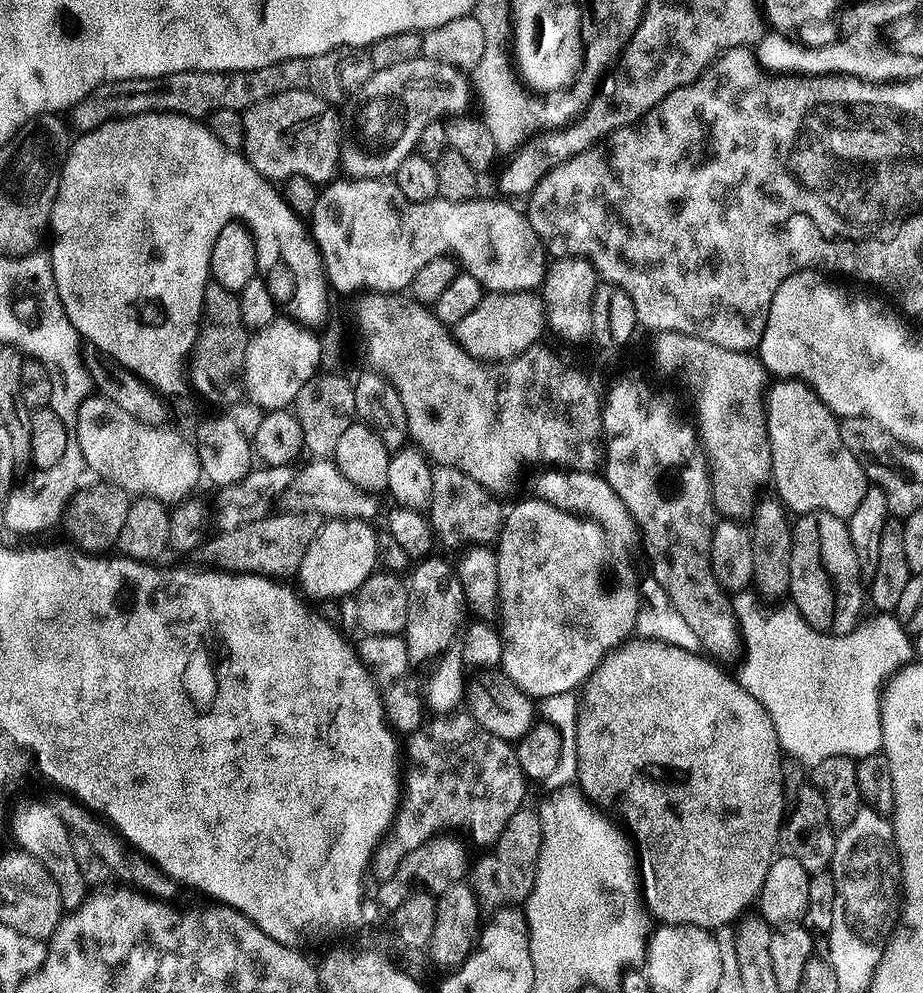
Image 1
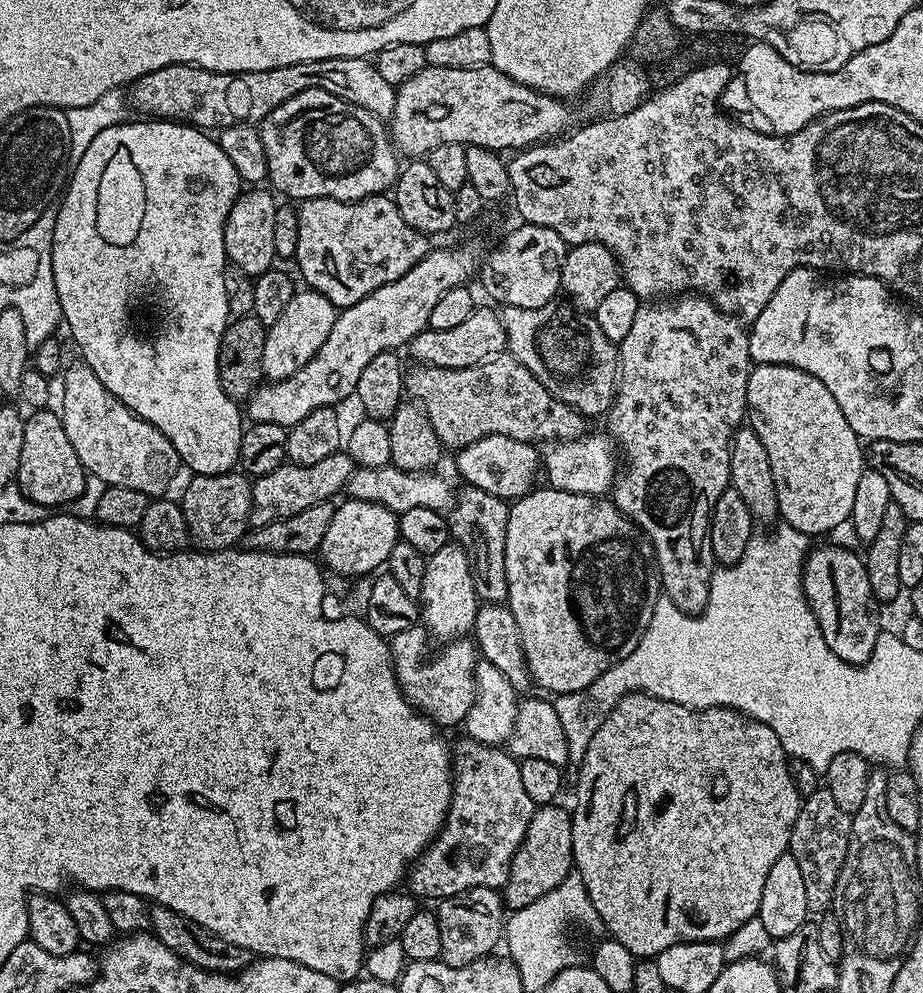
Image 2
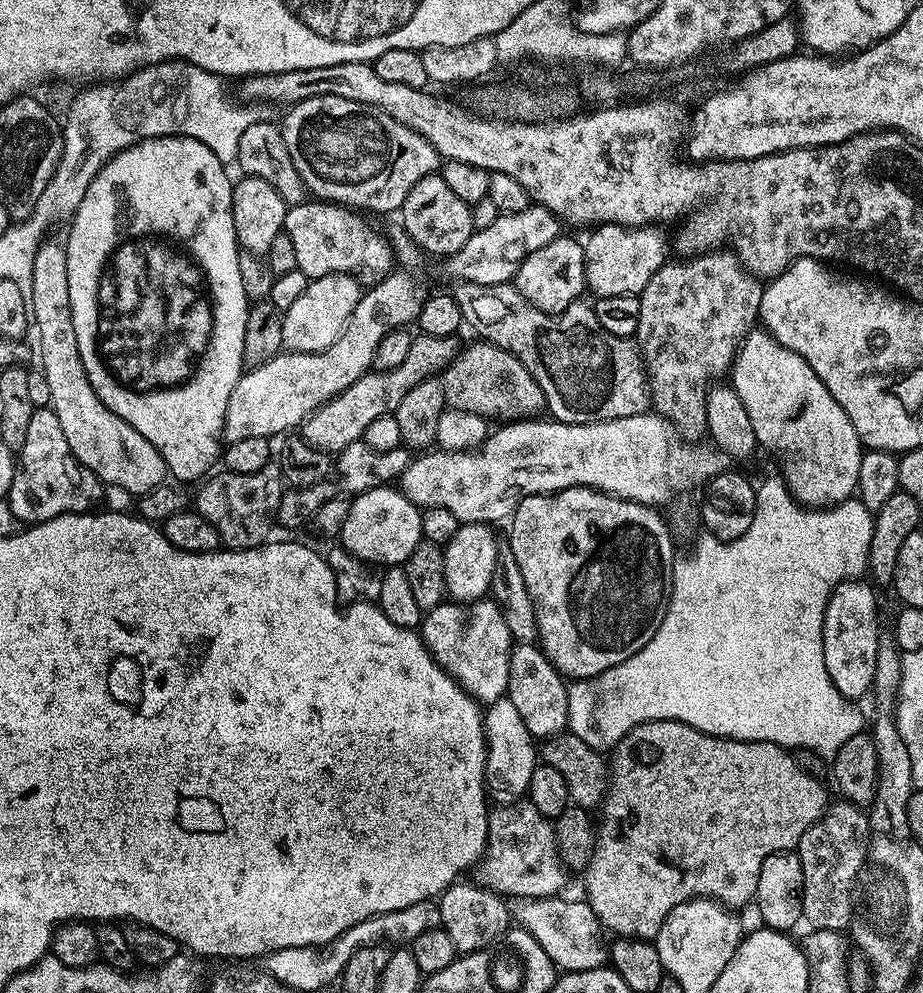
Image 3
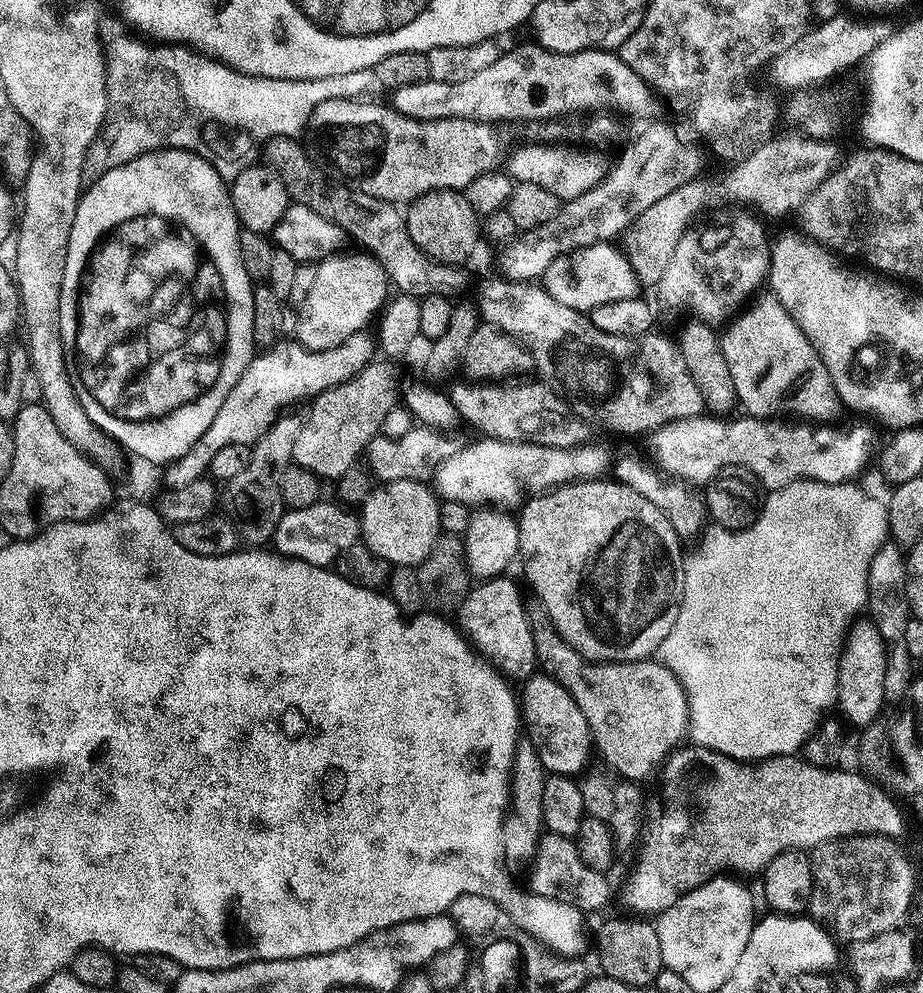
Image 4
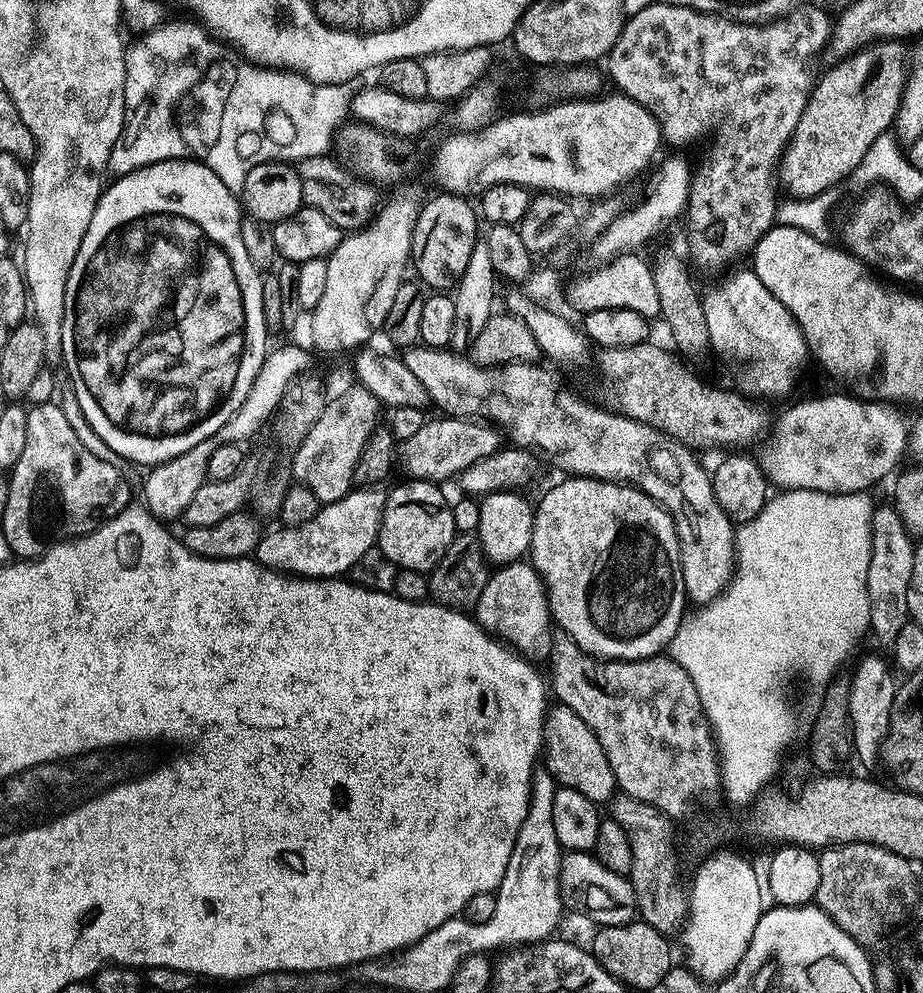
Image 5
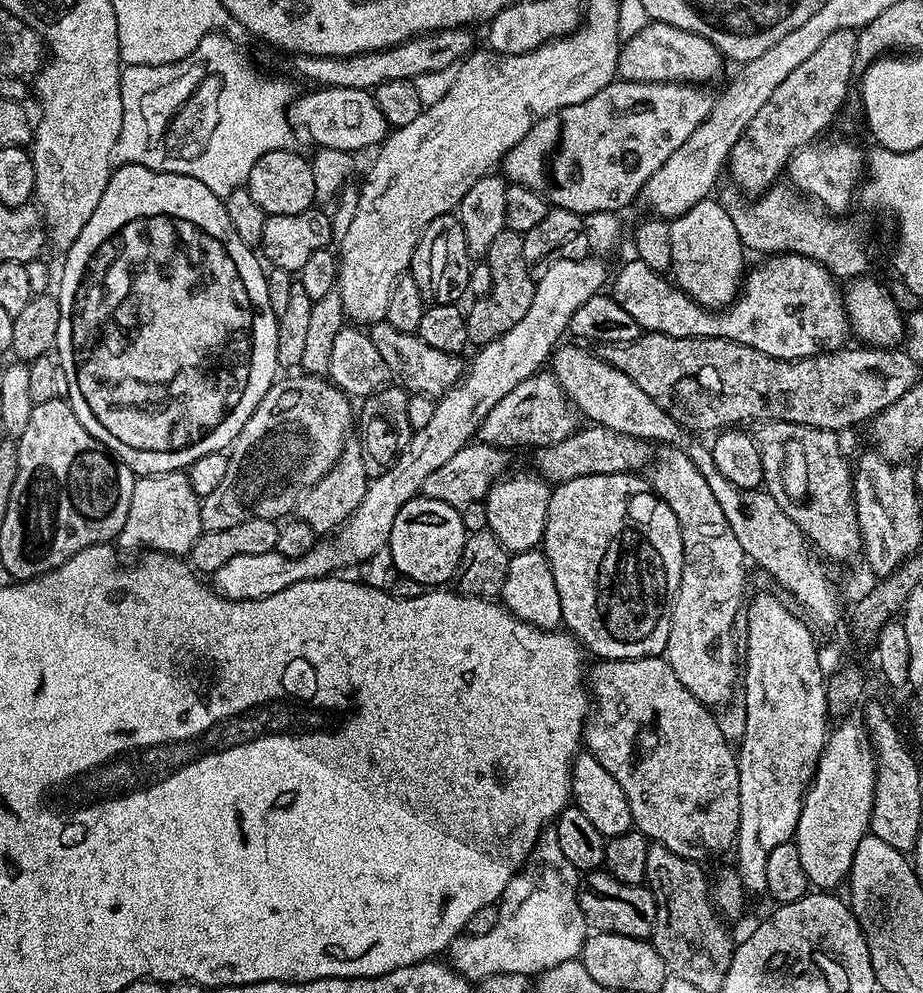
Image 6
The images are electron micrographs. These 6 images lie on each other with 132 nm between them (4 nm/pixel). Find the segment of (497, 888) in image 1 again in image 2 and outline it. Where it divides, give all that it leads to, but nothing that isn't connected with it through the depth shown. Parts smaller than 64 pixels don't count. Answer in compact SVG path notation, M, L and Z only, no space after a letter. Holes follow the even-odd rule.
M559 803L541 804L536 813L530 818L530 826L526 828L526 838L518 846L518 850L512 859L510 866L510 878L504 883L502 899L505 909L515 910L530 906L542 894L550 894L566 877L573 875L572 847L574 846L574 834L572 833L572 814L567 807L559 808Z

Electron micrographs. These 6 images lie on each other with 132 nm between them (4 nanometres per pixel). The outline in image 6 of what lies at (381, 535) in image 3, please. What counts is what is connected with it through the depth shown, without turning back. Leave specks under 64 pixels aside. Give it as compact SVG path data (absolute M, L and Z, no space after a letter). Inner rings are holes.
M417 494L398 510L386 547L394 554L394 566L399 575L414 578L414 582L425 586L444 586L455 577L465 539L460 509Z

